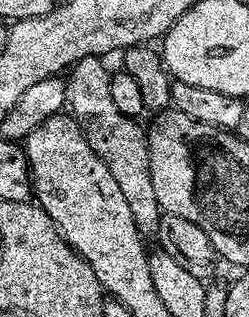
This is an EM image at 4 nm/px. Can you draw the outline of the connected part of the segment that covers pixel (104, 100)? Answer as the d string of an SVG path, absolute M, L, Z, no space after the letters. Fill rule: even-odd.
M87 56L68 69L67 107L71 116L80 124L86 142L90 142L94 154L98 154L98 158L106 162L106 170L114 174L114 182L118 182L118 187L122 189L141 236L152 238L156 236L162 213L158 206L158 197L154 194L154 182L150 178L148 133L143 127L140 129L139 119L122 114L122 110L118 110L110 94L112 72L104 62L101 57Z

